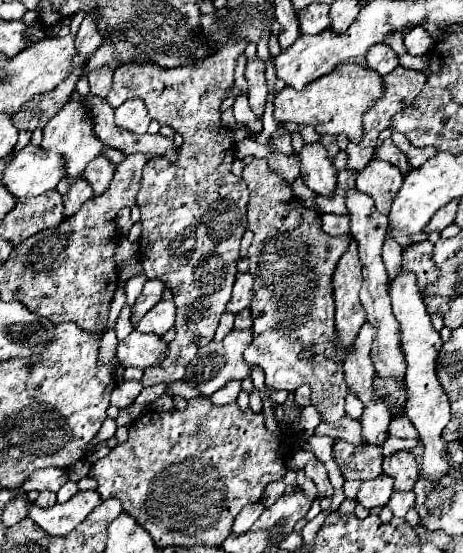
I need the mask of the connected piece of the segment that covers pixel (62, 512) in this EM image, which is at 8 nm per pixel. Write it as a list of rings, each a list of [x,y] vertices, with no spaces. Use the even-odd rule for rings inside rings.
[[[78,491],[68,503],[56,503],[50,509],[32,507],[30,519],[36,521],[50,535],[68,535],[76,525],[80,525],[98,505],[102,503],[98,491]]]

